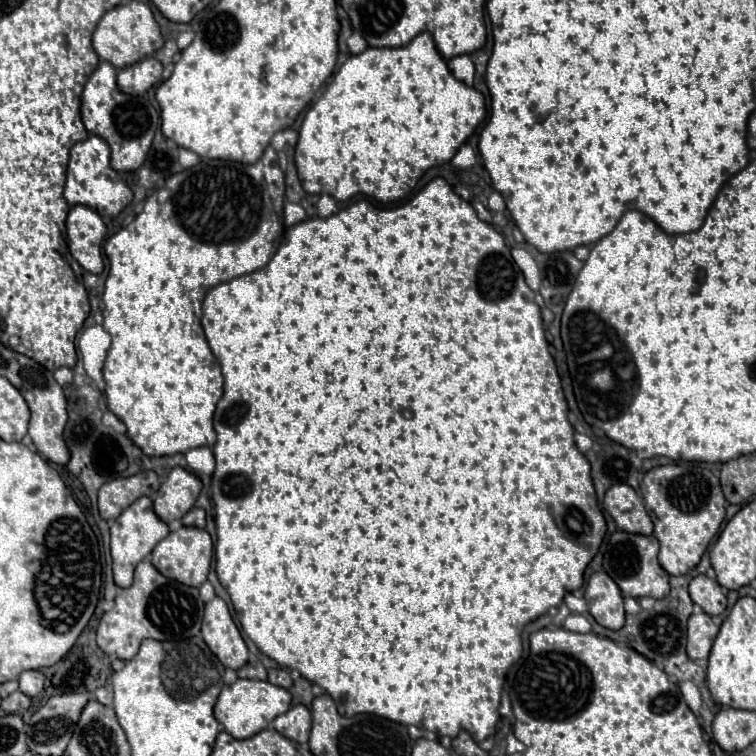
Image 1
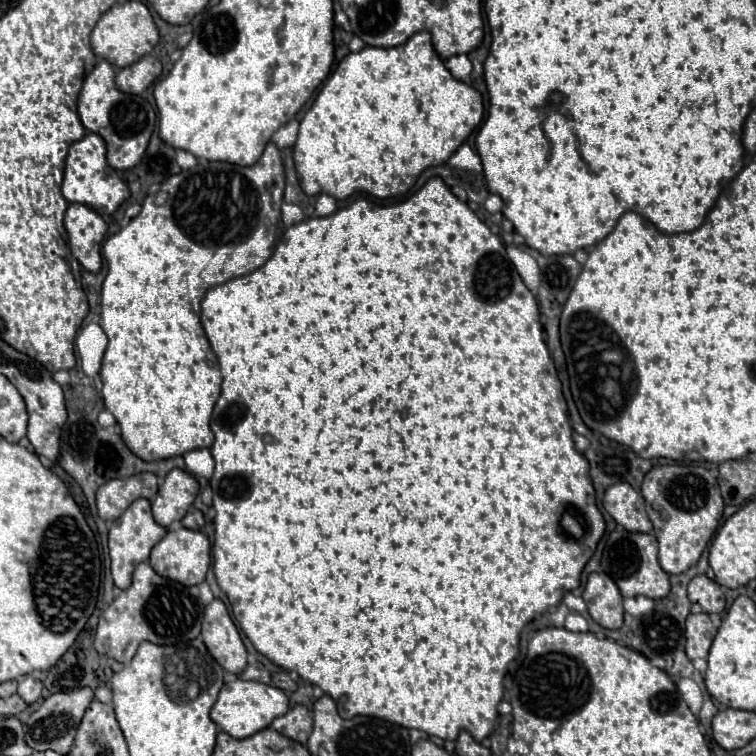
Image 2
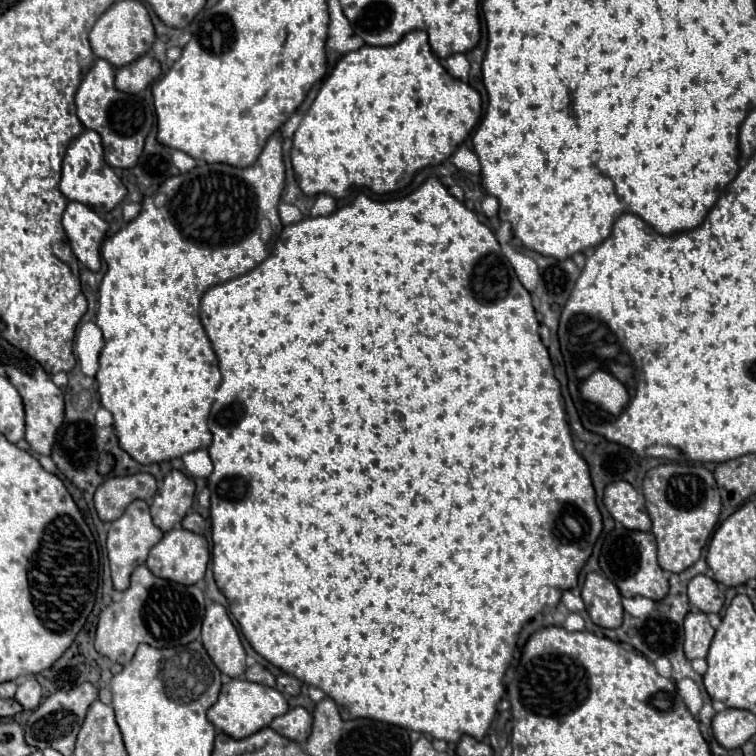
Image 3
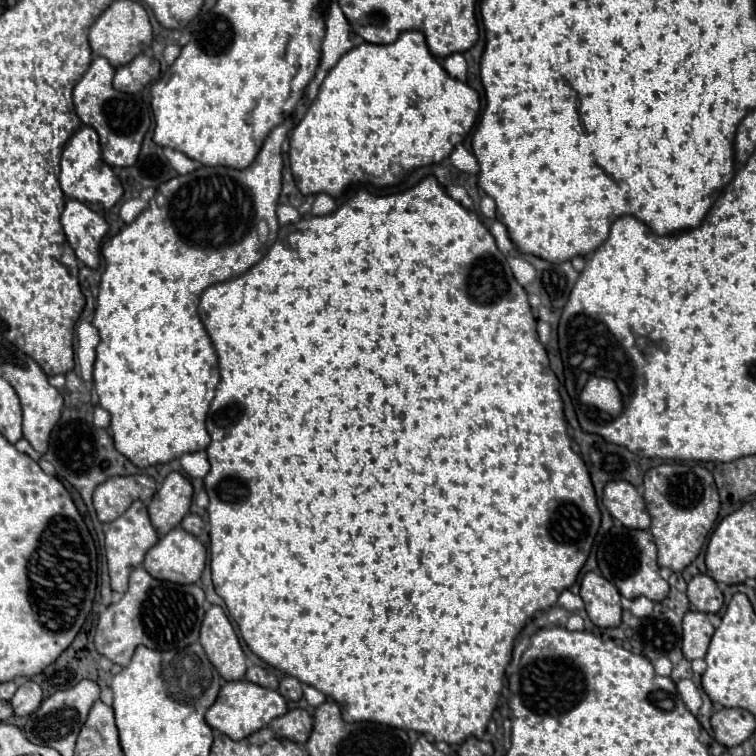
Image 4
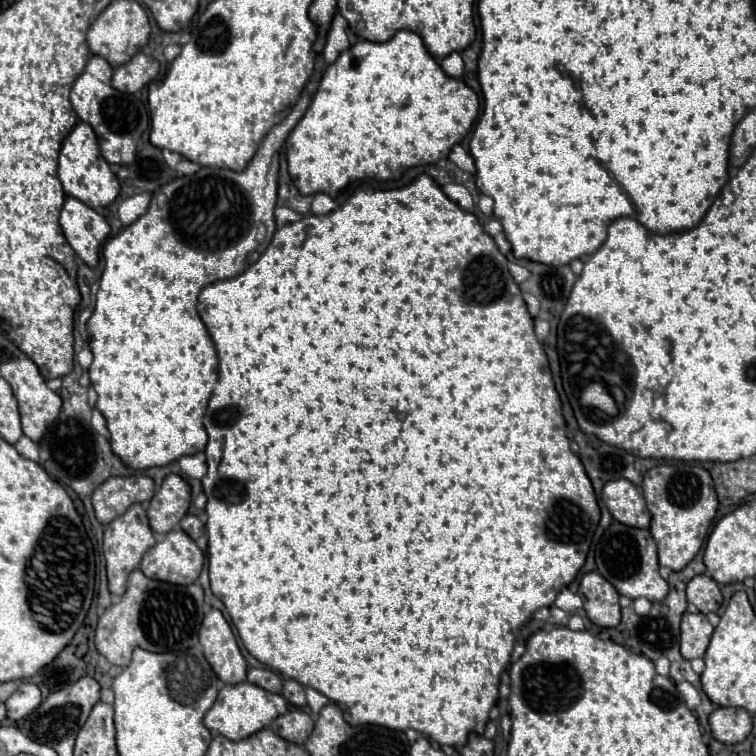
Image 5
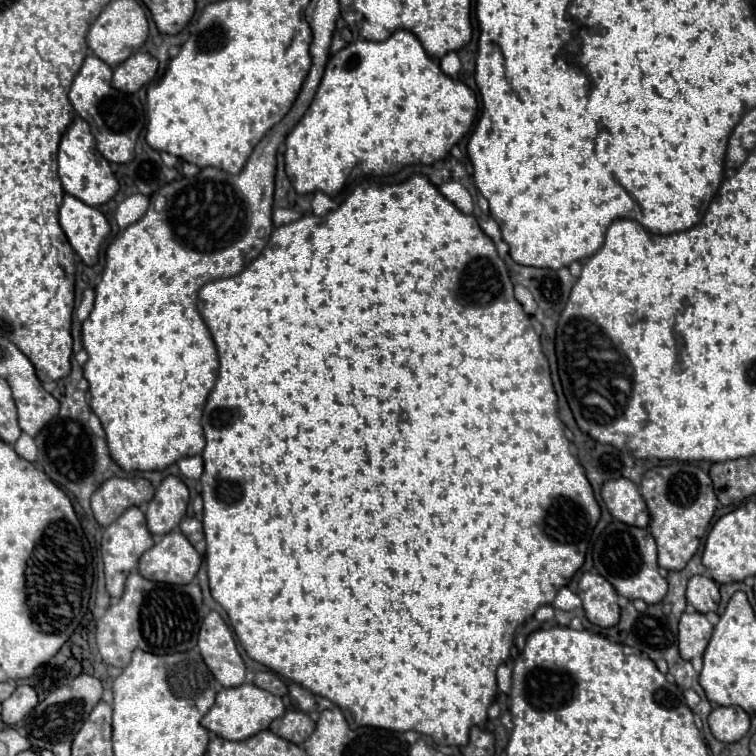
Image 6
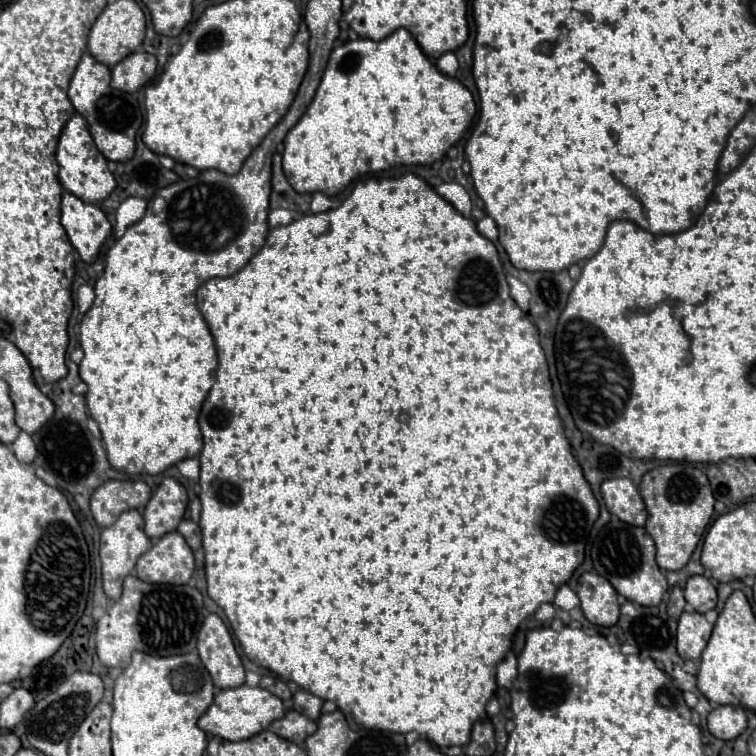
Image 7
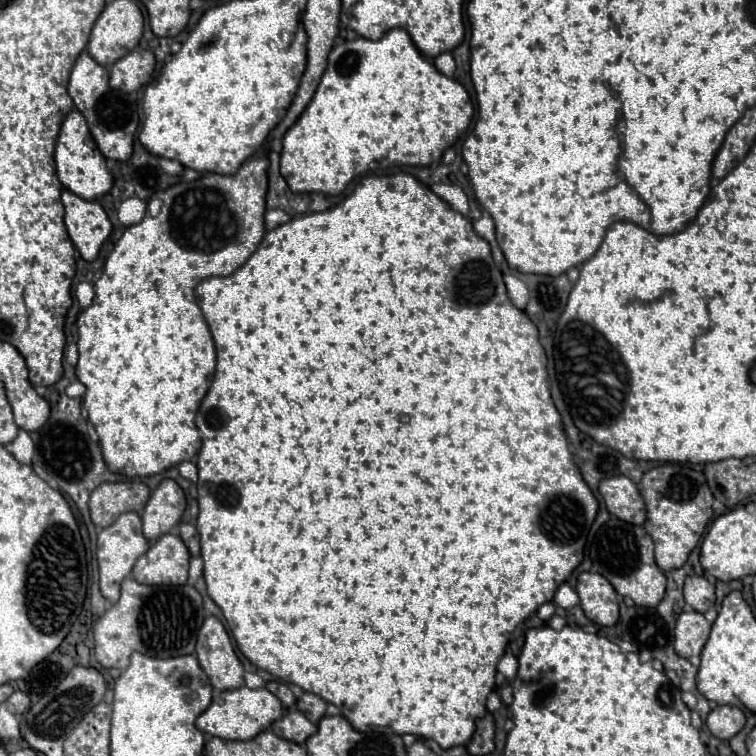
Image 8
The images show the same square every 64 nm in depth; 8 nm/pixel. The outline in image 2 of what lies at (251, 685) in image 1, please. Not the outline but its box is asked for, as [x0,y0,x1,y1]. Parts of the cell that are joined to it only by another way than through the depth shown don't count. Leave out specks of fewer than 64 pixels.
[210,678,288,738]

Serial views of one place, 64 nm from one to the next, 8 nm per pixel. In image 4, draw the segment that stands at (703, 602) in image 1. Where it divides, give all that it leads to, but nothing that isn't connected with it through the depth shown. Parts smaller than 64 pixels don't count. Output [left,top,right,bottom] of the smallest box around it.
[688,574,724,612]

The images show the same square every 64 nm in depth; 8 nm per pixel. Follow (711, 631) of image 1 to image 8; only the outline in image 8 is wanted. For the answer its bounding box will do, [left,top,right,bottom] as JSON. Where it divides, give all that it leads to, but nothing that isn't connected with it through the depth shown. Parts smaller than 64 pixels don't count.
[674,612,710,658]

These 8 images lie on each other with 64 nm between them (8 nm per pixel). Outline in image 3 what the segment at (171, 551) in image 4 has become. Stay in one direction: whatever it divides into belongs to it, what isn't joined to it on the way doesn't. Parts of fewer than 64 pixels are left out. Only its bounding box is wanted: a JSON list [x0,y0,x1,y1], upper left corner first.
[146,528,210,586]

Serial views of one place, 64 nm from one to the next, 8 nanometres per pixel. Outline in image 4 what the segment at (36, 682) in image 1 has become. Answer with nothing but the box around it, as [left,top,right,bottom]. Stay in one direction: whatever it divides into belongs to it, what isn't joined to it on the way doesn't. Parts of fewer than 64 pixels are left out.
[10,680,42,716]

